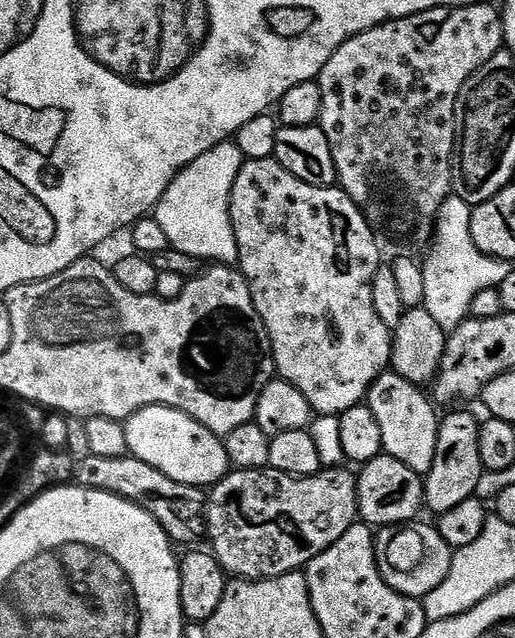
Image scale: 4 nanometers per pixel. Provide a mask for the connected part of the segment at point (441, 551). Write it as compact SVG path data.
M415 520L405 526L381 527L374 540L374 555L383 580L396 592L419 600L425 598L428 592L440 588L440 584L444 584L444 576L448 576L448 568L454 559L451 546L442 539L440 532L433 525L425 526L422 520Z

